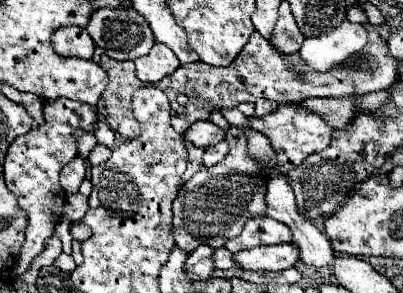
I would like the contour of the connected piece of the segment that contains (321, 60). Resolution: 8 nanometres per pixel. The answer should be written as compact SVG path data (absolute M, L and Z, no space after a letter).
M343 20L325 36L307 38L299 48L301 60L315 72L327 72L341 68L355 52L361 52L367 44L367 30L361 24Z

